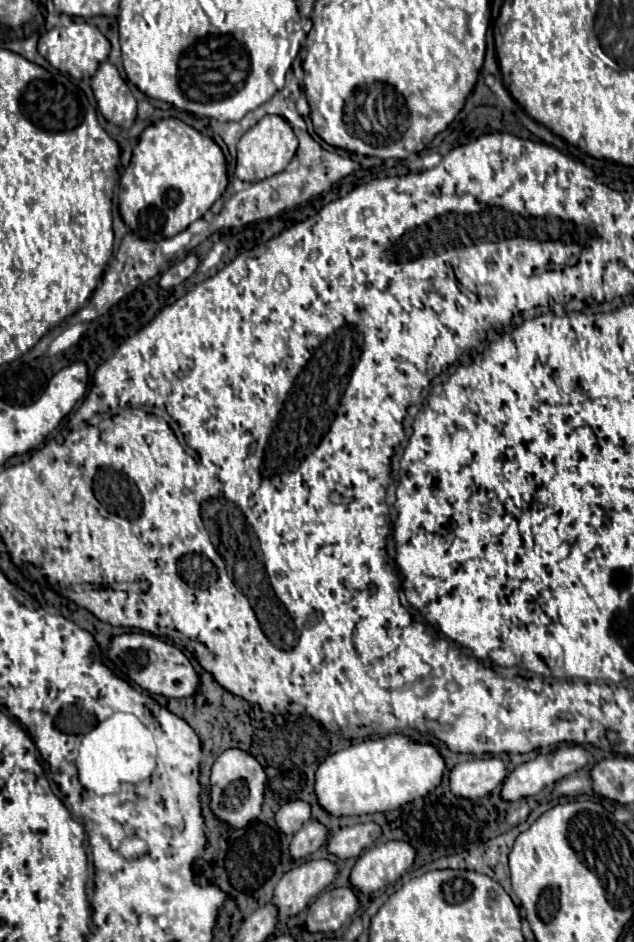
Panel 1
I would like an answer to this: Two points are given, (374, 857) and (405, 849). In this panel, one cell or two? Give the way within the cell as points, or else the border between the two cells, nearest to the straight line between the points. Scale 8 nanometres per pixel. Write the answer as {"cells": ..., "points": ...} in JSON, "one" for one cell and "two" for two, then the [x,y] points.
{"cells":"one","points":[[389,857]]}

